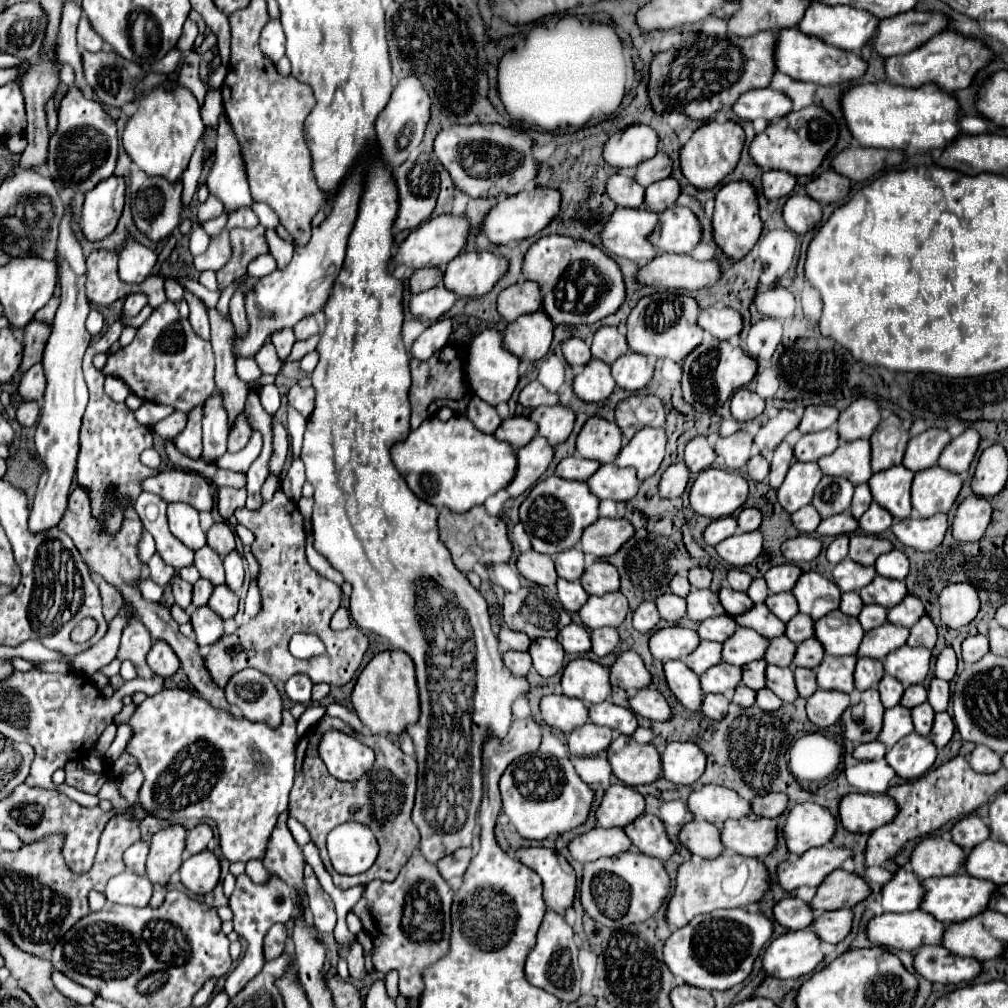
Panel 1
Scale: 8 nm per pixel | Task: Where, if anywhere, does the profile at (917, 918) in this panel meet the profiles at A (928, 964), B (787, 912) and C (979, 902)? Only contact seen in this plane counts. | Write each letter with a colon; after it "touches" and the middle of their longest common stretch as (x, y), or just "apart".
A: touches (926, 944)
B: apart
C: touches (932, 916)

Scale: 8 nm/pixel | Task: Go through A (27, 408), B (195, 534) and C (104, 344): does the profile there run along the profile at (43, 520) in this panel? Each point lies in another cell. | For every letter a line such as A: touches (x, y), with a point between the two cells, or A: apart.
A: touches (38, 417)
B: apart
C: touches (85, 406)

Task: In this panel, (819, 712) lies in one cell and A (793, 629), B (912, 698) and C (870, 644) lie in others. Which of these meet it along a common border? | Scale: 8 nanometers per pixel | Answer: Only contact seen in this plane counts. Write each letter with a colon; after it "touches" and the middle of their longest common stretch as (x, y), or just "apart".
A: apart
B: apart
C: apart

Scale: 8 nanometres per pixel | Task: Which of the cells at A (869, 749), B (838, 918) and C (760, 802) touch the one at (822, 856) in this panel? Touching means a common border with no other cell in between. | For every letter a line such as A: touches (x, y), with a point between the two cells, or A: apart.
A: apart
B: apart
C: apart

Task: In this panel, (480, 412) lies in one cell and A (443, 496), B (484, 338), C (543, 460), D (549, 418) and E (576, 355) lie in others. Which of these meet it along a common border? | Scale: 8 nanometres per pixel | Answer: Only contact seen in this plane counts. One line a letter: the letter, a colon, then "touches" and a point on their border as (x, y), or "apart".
A: touches (475, 426)
B: touches (483, 400)
C: apart
D: apart
E: apart

